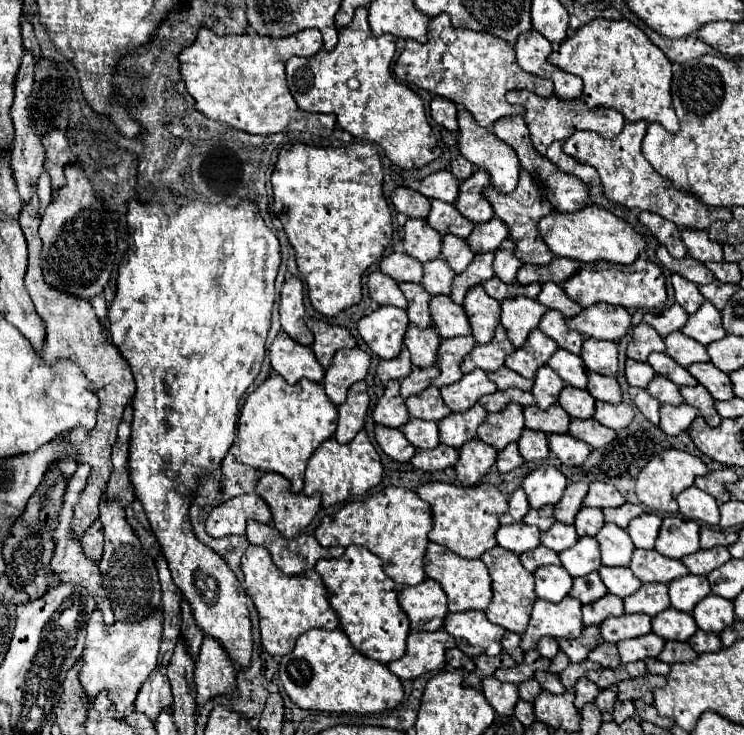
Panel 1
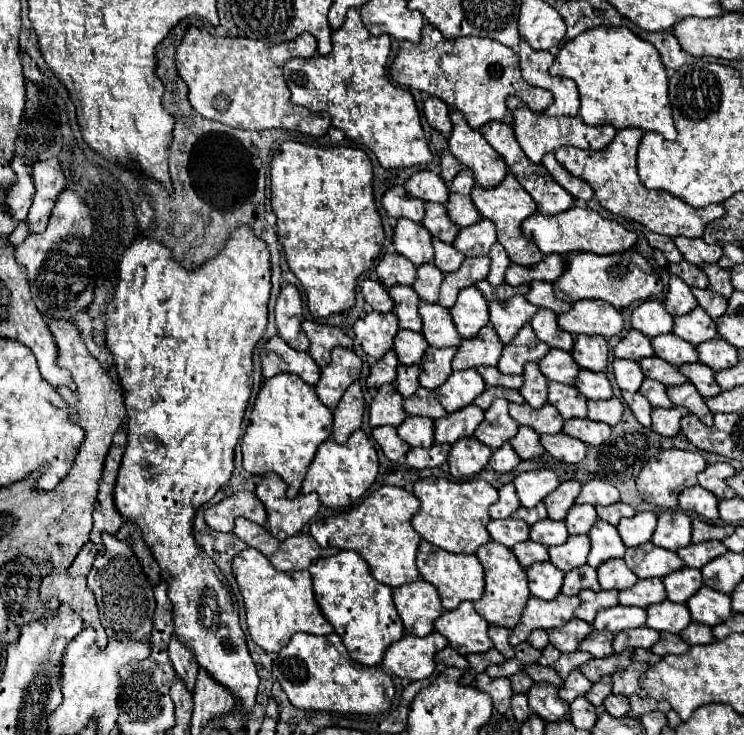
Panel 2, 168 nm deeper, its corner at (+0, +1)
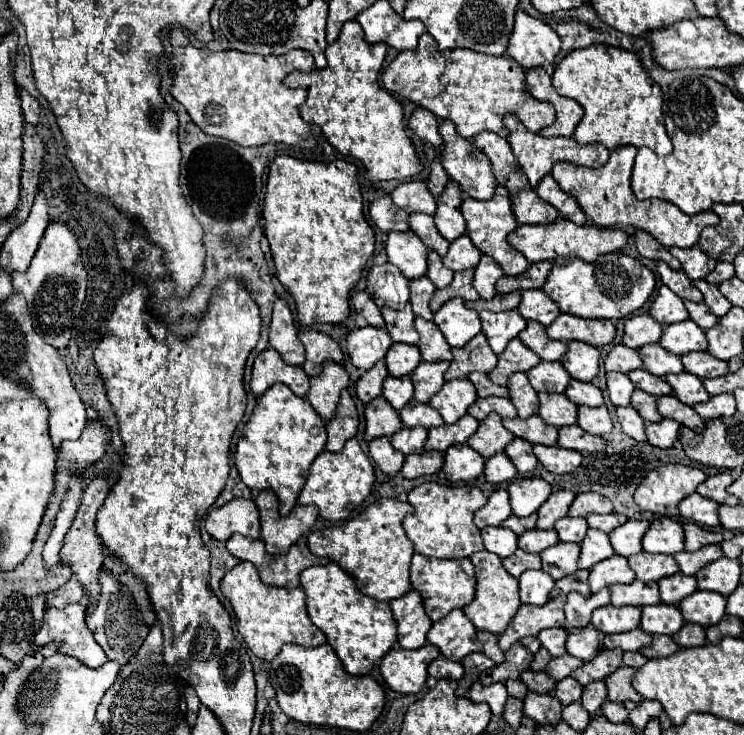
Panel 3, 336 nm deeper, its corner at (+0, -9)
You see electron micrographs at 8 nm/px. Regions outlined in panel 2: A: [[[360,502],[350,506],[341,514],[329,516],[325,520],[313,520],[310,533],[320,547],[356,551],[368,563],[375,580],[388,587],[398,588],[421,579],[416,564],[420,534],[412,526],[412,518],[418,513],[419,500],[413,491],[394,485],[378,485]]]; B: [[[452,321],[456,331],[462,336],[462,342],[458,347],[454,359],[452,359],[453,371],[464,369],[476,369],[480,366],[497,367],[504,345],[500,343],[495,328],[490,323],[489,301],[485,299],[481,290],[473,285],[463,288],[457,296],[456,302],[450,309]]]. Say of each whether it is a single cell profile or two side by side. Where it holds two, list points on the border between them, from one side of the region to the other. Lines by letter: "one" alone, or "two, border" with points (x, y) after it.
A: one
B: two, border (488, 323), (474, 336), (462, 339)

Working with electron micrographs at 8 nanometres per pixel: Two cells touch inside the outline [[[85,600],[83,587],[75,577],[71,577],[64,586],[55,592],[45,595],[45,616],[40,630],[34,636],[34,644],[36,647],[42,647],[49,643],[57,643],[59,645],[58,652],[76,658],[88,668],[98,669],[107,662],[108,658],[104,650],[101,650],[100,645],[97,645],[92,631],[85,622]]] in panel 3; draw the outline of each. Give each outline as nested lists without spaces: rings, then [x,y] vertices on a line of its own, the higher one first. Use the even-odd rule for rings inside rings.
[[[71,577],[64,586],[45,595],[45,603],[47,608],[64,609],[65,606],[75,603],[84,603],[86,600],[85,592],[79,580]]]
[[[75,603],[60,610],[56,608],[45,609],[42,626],[34,636],[34,644],[36,647],[42,647],[49,643],[57,643],[59,645],[58,652],[76,658],[88,668],[98,669],[107,662],[108,658],[104,650],[101,650],[100,645],[97,645],[92,631],[85,622],[85,607],[84,603]]]

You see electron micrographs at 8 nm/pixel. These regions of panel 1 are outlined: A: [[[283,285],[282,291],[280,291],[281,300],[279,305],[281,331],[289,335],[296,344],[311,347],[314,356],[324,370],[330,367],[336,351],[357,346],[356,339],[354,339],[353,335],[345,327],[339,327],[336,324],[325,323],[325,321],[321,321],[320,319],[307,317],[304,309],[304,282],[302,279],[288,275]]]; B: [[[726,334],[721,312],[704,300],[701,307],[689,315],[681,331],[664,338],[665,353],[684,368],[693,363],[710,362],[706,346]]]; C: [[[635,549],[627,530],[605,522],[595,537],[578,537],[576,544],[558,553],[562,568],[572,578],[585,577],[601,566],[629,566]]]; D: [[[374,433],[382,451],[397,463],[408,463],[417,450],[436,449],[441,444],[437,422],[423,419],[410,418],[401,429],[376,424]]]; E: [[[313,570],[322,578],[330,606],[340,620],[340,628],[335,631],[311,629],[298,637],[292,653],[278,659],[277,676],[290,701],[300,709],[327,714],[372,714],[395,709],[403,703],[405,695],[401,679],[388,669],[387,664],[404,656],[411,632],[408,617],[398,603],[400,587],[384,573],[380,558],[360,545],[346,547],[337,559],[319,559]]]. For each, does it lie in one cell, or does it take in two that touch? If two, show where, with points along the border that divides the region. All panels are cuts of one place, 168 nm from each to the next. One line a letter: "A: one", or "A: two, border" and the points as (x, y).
A: two, border (306, 316), (306, 325), (313, 337), (311, 346)
B: two, border (680, 331), (693, 338), (705, 346)
C: two, border (595, 537), (599, 551), (602, 565)
D: two, border (401, 429), (401, 432), (417, 449)
E: two, border (340, 626), (349, 642), (359, 652), (368, 658), (383, 662), (386, 665)

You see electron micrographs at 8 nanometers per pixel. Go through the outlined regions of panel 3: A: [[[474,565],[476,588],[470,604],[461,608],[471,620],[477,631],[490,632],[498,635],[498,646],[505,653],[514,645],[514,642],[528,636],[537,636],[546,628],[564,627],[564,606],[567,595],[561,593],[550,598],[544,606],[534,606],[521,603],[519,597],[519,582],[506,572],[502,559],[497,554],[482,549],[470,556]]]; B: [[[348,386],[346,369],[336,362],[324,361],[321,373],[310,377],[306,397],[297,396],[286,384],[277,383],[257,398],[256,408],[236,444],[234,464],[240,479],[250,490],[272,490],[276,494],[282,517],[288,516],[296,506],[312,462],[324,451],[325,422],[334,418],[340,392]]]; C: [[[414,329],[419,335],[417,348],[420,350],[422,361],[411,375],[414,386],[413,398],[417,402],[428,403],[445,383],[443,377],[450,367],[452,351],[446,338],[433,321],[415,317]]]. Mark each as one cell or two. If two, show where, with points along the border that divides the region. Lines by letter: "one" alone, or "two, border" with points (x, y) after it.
A: two, border (521, 603), (511, 619), (499, 635)
B: two, border (305, 397), (315, 413), (325, 421)
C: two, border (422, 361), (447, 360), (449, 362)

